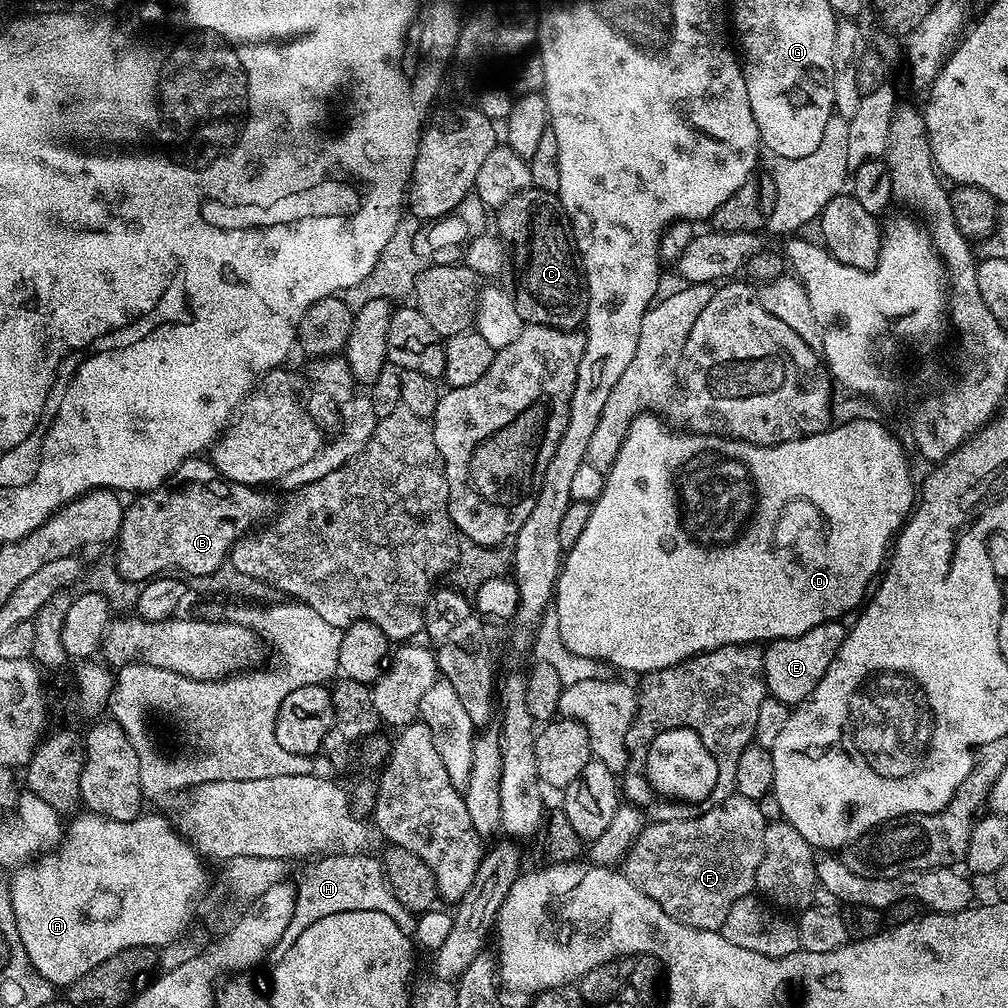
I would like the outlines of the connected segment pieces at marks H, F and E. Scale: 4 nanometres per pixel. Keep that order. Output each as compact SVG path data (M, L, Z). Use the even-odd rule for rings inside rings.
M333 853L315 861L296 884L294 914L283 934L281 943L291 945L314 922L338 912L350 910L378 910L386 912L407 934L415 933L418 919L415 913L402 906L388 884L383 861L370 854L342 855Z
M739 794L727 796L721 804L693 814L681 821L661 820L649 823L632 843L622 868L629 880L643 890L666 914L681 920L691 928L715 932L726 922L730 906L738 898L749 895L755 889L758 862L764 853L764 835L769 821L764 819L759 803ZM680 828L684 831L684 848L680 848Z
M840 620L822 622L822 626L814 626L814 630L806 630L806 634L798 634L794 638L773 640L764 648L764 681L771 699L789 706L801 704L822 682L822 674L834 662L834 654L842 646L846 628Z

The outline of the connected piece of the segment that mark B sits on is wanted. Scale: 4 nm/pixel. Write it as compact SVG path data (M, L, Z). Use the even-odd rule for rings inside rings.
M215 479L196 480L181 488L165 486L137 495L133 499L136 501L125 507L120 535L114 541L116 571L127 580L139 582L173 570L188 578L212 574L229 559L237 540L273 519L278 503L268 493L271 491Z

